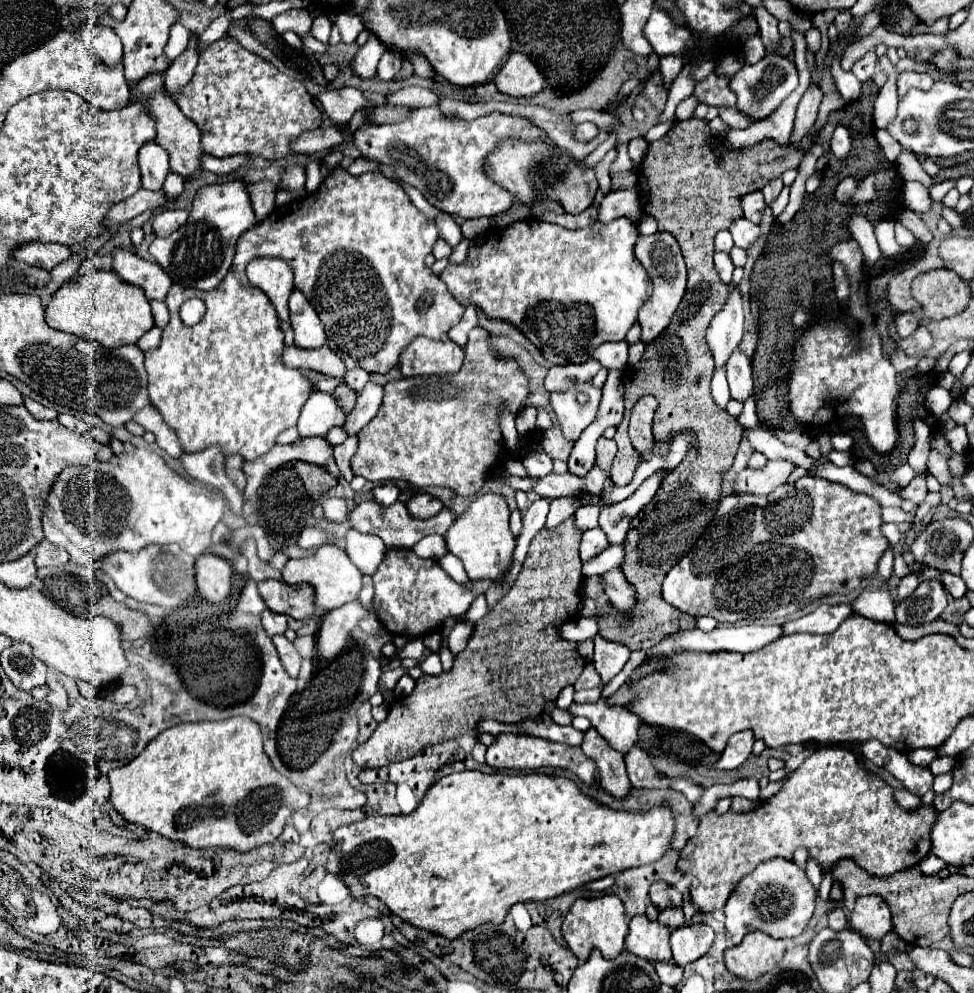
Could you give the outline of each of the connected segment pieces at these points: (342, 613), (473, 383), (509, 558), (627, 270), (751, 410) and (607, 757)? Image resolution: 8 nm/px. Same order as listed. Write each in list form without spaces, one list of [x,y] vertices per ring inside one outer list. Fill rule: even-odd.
[[[387,550],[383,562],[373,574],[373,586],[375,596],[371,602],[371,610],[363,608],[363,604],[355,600],[333,610],[331,614],[347,628],[355,628],[361,618],[373,614],[381,620],[387,632],[407,638],[419,638],[441,628],[441,622],[447,616],[459,618],[469,608],[473,598],[483,594],[491,586],[491,582],[473,582],[473,590],[465,590],[455,580],[451,580],[451,576],[439,566],[437,560],[423,560],[413,550]]]
[[[477,326],[469,334],[469,342],[465,344],[465,362],[457,374],[417,376],[387,382],[379,414],[357,434],[359,450],[351,460],[353,474],[373,482],[401,478],[419,488],[447,486],[459,496],[475,494],[483,486],[489,468],[497,464],[499,450],[503,450],[503,434],[497,418],[499,406],[505,404],[513,414],[517,414],[525,408],[525,398],[529,394],[527,378],[517,368],[517,362],[513,358],[499,358],[489,344],[489,332]]]
[[[485,494],[477,498],[467,508],[467,512],[463,512],[453,522],[453,526],[445,534],[445,540],[449,552],[463,562],[465,572],[471,580],[501,582],[513,564],[515,552],[515,536],[509,530],[509,508],[505,504],[505,498],[497,494]]]
[[[615,218],[615,220],[607,222],[607,224],[593,222],[583,230],[567,230],[567,228],[563,228],[559,224],[551,224],[551,222],[543,222],[543,220],[521,220],[521,222],[513,222],[511,226],[507,226],[503,230],[491,232],[479,246],[471,248],[469,258],[463,264],[449,264],[441,272],[441,280],[447,284],[447,288],[457,298],[457,302],[473,304],[473,306],[481,308],[489,318],[503,318],[503,320],[509,320],[511,324],[515,324],[543,352],[543,356],[549,360],[549,364],[581,364],[587,358],[591,358],[589,354],[597,346],[601,346],[605,342],[625,340],[629,328],[637,320],[637,310],[651,296],[651,278],[647,276],[645,268],[641,266],[641,262],[633,254],[637,238],[639,238],[639,230],[637,230],[637,226],[635,226],[635,222],[631,218]]]
[[[749,396],[749,398],[745,400],[745,408],[743,408],[743,412],[739,414],[739,424],[741,424],[743,428],[753,428],[755,424],[759,424],[757,406],[755,406],[755,398],[753,398],[753,396]]]
[[[593,726],[585,732],[581,750],[583,750],[583,754],[587,754],[587,758],[591,758],[595,762],[595,766],[601,774],[601,786],[609,794],[613,794],[615,798],[621,798],[623,794],[627,794],[627,790],[631,788],[631,782],[625,772],[623,754],[619,754],[615,748],[611,748],[609,742],[605,738],[601,738],[601,734]]]

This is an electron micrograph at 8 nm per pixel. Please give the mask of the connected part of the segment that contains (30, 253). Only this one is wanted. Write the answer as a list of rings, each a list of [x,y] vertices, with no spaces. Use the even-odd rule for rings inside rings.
[[[29,242],[25,246],[17,246],[11,252],[13,258],[19,262],[39,266],[45,270],[53,270],[59,262],[67,260],[71,256],[71,250],[63,244],[43,244],[43,242]]]

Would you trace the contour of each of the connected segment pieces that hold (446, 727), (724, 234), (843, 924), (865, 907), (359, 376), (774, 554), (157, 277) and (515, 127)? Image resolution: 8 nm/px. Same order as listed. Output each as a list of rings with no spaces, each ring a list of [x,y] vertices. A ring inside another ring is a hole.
[[[573,516],[561,522],[557,528],[553,530],[543,528],[537,534],[537,538],[529,546],[523,570],[519,572],[511,590],[497,602],[493,610],[487,612],[485,618],[481,618],[475,624],[475,630],[465,650],[455,654],[453,668],[449,672],[441,672],[439,676],[423,674],[409,696],[399,698],[389,706],[389,714],[385,722],[381,722],[375,728],[373,736],[365,744],[355,748],[353,762],[357,768],[381,768],[391,762],[403,762],[415,756],[419,750],[427,746],[435,746],[449,738],[457,738],[459,734],[475,736],[473,728],[479,720],[493,718],[497,722],[509,724],[523,718],[537,718],[543,712],[543,704],[547,700],[555,700],[561,688],[575,684],[575,680],[583,672],[585,660],[577,652],[577,642],[563,640],[559,630],[565,622],[577,616],[581,604],[581,582],[583,582],[581,560],[579,560],[581,536],[583,530],[575,526]]]
[[[721,230],[721,232],[717,232],[717,236],[715,236],[715,250],[729,252],[731,248],[733,248],[733,240],[731,240],[729,230]]]
[[[839,906],[833,908],[827,914],[827,922],[829,922],[829,928],[833,928],[833,930],[845,930],[847,928],[847,918],[845,918],[845,914],[843,914],[843,910]]]
[[[875,896],[859,898],[859,902],[855,902],[849,924],[853,930],[867,938],[883,938],[893,928],[887,902]]]
[[[353,368],[353,370],[347,370],[347,372],[345,372],[345,378],[343,378],[343,380],[347,382],[347,386],[349,386],[351,390],[361,392],[363,386],[367,384],[367,380],[369,380],[369,372],[365,372],[363,368]],[[347,374],[351,374],[351,382],[347,382],[347,380],[349,380]]]
[[[799,478],[793,484],[785,484],[781,488],[777,488],[775,492],[767,494],[767,496],[755,496],[755,494],[729,494],[719,502],[717,514],[711,520],[711,524],[707,526],[707,530],[701,534],[701,538],[695,542],[695,546],[683,556],[683,560],[679,564],[675,564],[665,580],[663,580],[663,598],[679,608],[685,614],[691,616],[711,616],[719,622],[727,622],[733,624],[737,620],[745,620],[745,618],[787,618],[793,616],[795,612],[807,608],[809,604],[817,602],[823,596],[833,596],[833,594],[849,594],[851,590],[855,590],[859,584],[863,584],[869,576],[877,574],[877,560],[879,556],[885,552],[885,548],[889,546],[887,538],[881,534],[879,526],[881,526],[881,514],[879,514],[881,506],[877,500],[873,500],[867,494],[857,494],[841,484],[823,480],[823,478]]]
[[[115,248],[111,258],[113,258],[113,272],[123,282],[143,288],[147,298],[165,300],[171,288],[171,278],[163,274],[161,266],[157,266],[155,262],[141,260],[139,256],[131,254],[129,248]]]
[[[341,88],[323,92],[319,102],[325,114],[331,118],[335,126],[345,126],[355,112],[363,112],[363,124],[353,132],[351,140],[353,146],[361,152],[363,158],[377,160],[379,164],[391,166],[395,174],[405,182],[415,186],[427,202],[445,210],[451,216],[481,218],[481,216],[497,216],[513,208],[519,200],[507,192],[503,186],[495,184],[487,178],[485,160],[487,156],[505,140],[517,138],[523,142],[543,142],[553,146],[551,138],[529,120],[507,116],[501,112],[491,112],[477,120],[461,120],[457,116],[447,116],[433,108],[413,108],[409,110],[407,118],[401,122],[387,122],[387,124],[371,124],[369,114],[377,108],[373,102],[365,98],[365,94],[357,88]]]

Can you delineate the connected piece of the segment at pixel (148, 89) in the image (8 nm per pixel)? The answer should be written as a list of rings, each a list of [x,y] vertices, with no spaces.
[[[155,72],[151,76],[141,78],[141,82],[137,82],[135,88],[131,90],[131,102],[139,102],[147,108],[147,112],[151,114],[151,118],[155,118],[155,126],[157,126],[157,142],[159,146],[163,146],[169,154],[169,162],[171,162],[171,172],[177,172],[181,176],[191,176],[197,168],[199,168],[199,156],[203,154],[201,146],[199,146],[199,128],[195,126],[195,122],[191,122],[187,116],[183,116],[183,112],[179,110],[179,106],[175,104],[175,100],[169,96],[169,92],[163,86],[163,74]]]

